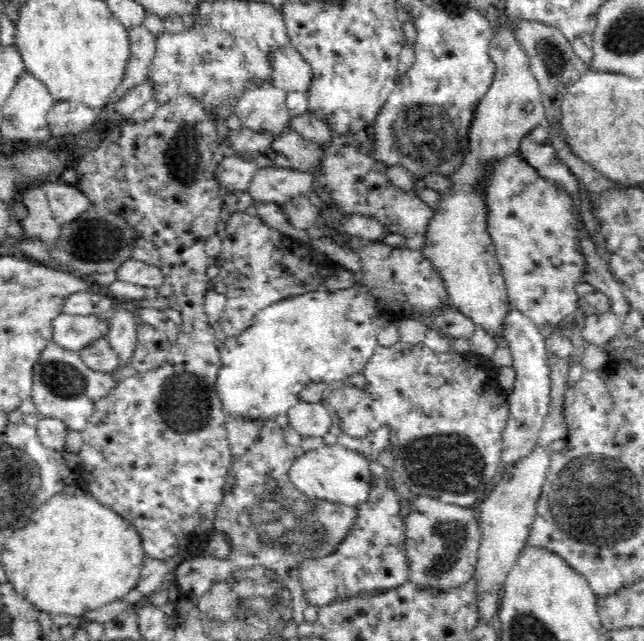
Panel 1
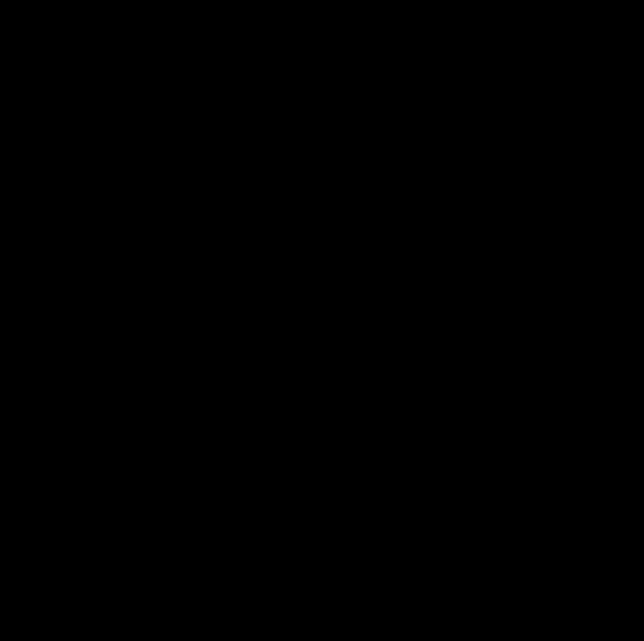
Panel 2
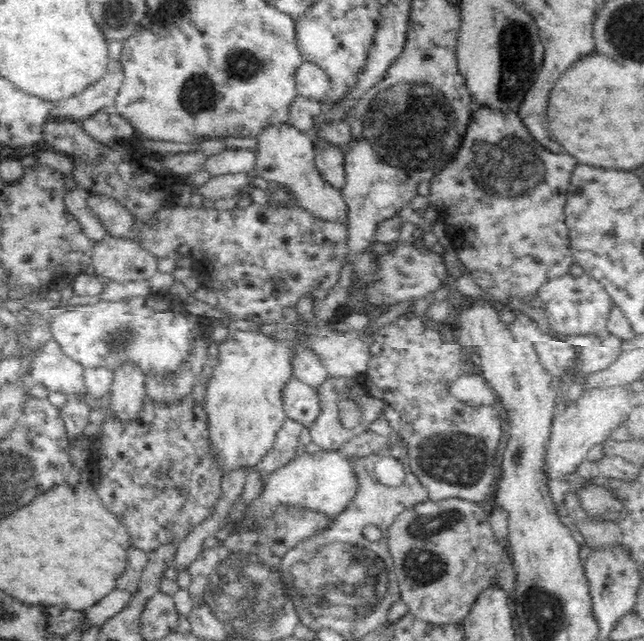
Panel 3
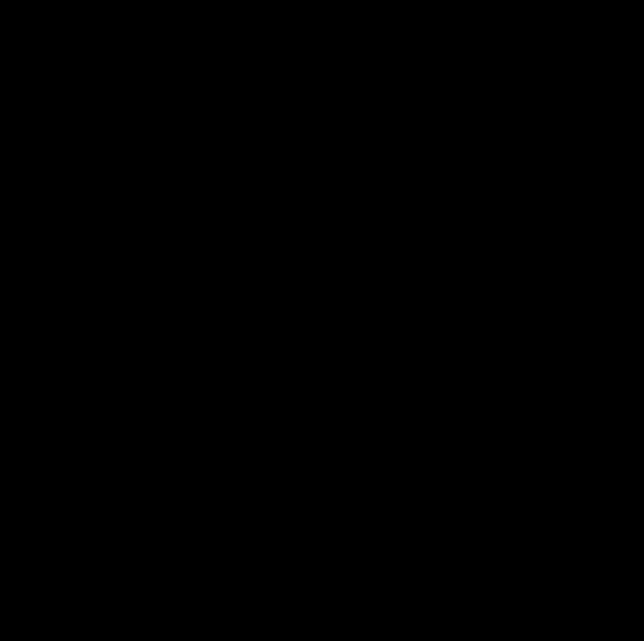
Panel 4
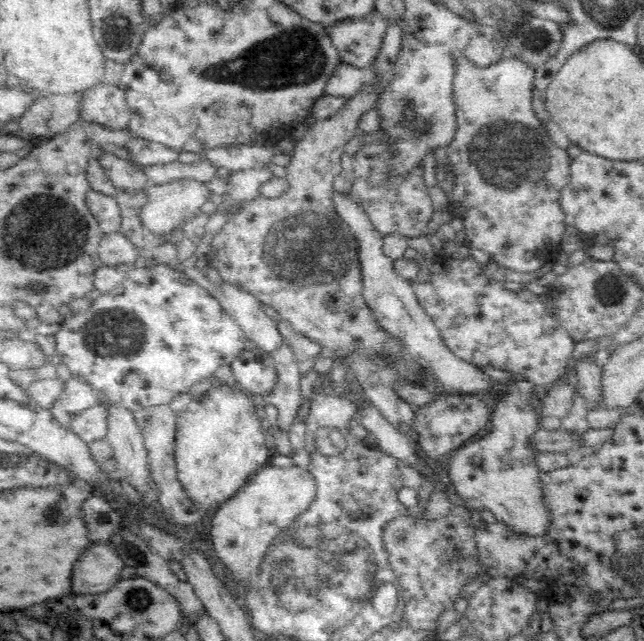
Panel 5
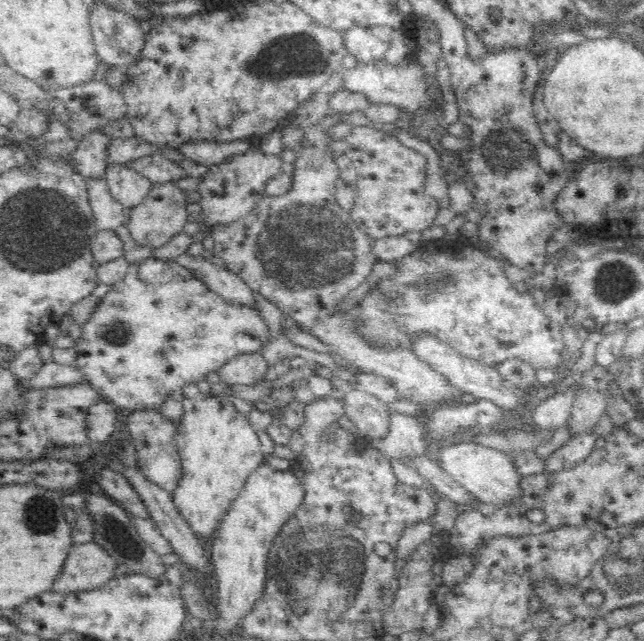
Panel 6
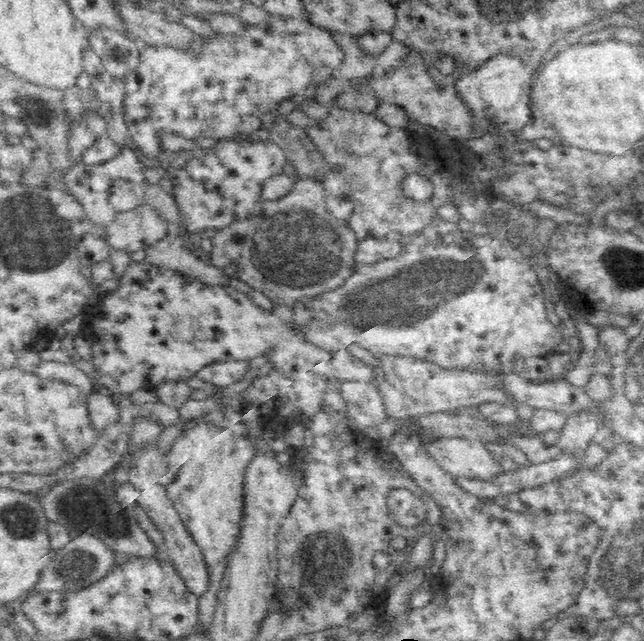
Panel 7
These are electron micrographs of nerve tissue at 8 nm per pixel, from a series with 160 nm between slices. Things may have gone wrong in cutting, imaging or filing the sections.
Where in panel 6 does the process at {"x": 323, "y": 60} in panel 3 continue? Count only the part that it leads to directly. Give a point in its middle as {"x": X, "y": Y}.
{"x": 368, "y": 44}

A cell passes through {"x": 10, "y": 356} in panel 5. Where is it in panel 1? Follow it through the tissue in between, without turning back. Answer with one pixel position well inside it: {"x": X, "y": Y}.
{"x": 63, "y": 387}

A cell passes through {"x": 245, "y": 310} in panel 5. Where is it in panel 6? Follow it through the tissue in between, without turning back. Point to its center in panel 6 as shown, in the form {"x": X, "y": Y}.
{"x": 225, "y": 282}

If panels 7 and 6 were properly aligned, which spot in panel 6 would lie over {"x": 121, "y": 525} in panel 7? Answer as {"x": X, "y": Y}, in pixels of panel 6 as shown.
{"x": 114, "y": 530}

